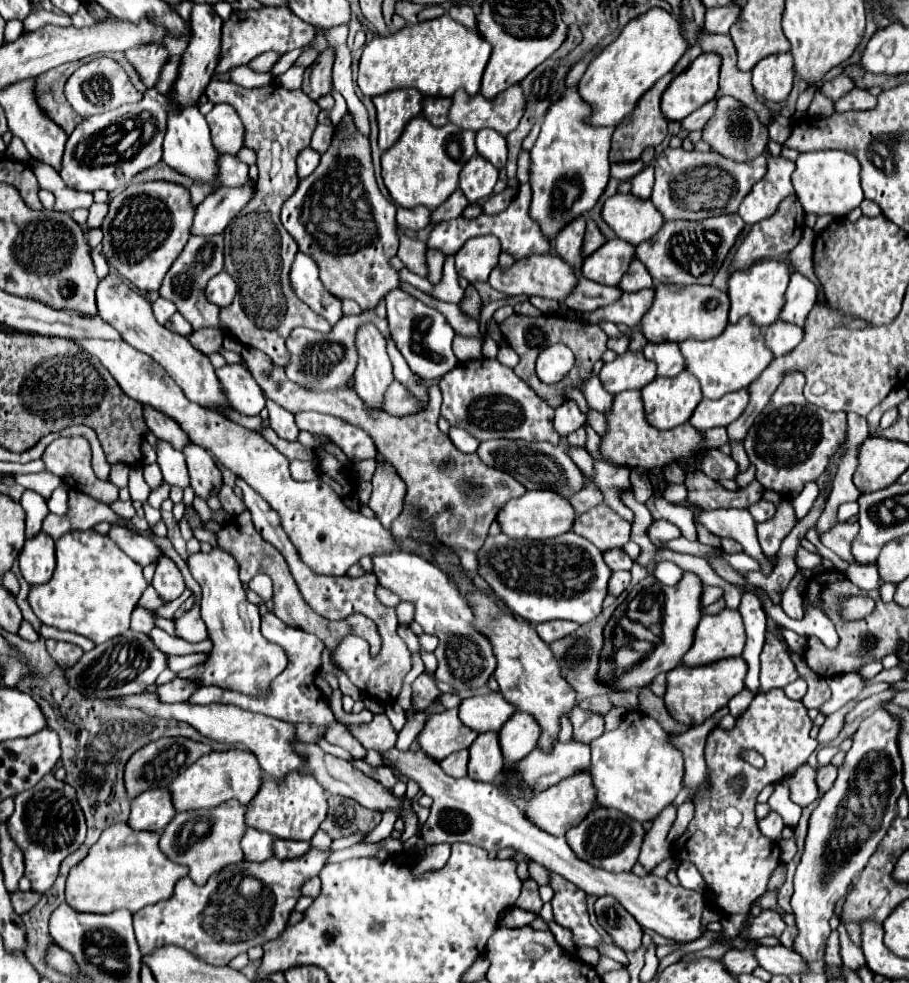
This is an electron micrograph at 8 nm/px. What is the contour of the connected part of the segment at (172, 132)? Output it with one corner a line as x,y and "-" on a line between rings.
199,105
189,107
177,107
169,111
167,115
167,131
163,141
163,161
177,169
179,173
185,173
193,177
195,181
213,181
217,173
217,151
211,145
209,127
205,121
205,115
199,111

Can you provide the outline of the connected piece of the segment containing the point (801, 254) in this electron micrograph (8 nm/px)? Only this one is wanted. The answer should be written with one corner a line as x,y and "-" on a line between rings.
805,229
805,231
803,231
803,237
801,237
801,241
799,241
799,245
797,245
793,251
789,251
789,265
791,265
793,271
805,275
807,279
811,279
811,281
817,285
817,301
821,303
821,297
825,297
825,295
823,295
823,287
821,287
819,279
815,277
815,273
813,273
813,263
811,263
813,239
815,239
813,229

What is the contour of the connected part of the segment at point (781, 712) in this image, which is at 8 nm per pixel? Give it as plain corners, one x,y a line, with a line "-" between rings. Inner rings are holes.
773,689
753,699
749,709
737,719
733,731
715,727
707,737
705,761
709,769
709,789
697,793
695,817
687,831
675,841
673,857
691,861
701,871
709,891
717,895
715,907
725,915
747,913
751,903
765,893
773,871
779,867
779,847
759,831
755,803
765,785
785,779
817,749
819,743
809,737
811,727
813,721
807,717
805,705
789,699
781,689
-
743,751
757,751
763,755
765,767
751,767
741,757
-
735,775
745,777
745,791
741,795
729,789
729,781

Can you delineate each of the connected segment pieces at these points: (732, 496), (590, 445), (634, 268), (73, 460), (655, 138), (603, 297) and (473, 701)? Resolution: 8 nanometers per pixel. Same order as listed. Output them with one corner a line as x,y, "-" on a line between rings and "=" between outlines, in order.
701,471
687,473
685,479
689,501
699,503
703,509
719,509
719,507
749,507
757,503
765,491
765,487
753,479
747,487
739,491
727,491
719,481
705,477
=
585,425
585,431
587,431
587,443
585,443
585,449
595,457
595,459
603,459
601,455
597,455
597,445
599,445
599,435
593,431
591,425
=
637,259
631,261
627,273
621,277
621,283
619,283
619,287
625,289
625,291
629,291
629,293
647,289
647,287
651,287
651,285
653,285
651,275
647,273
645,265
641,265
641,261
637,261
=
61,437
61,439
55,439
51,445
47,445
45,453
43,453
43,463
45,463
45,469
53,475
57,475
69,489
77,489
105,505
111,505
119,499
119,489
113,485
113,483
107,483
107,481
101,481
95,477
93,469
91,469
91,449
89,449
89,443
83,439
83,437
=
665,75
661,77
661,81
657,81
657,85
653,85
649,89
649,93
645,93
641,97
641,101
637,103
637,107
633,109
633,113
615,129
613,133
613,141
611,141
611,161
631,161
631,159
639,159
643,149
653,145
657,147
665,135
667,135
667,121
663,117
663,111
661,111
661,95
665,91
665,87
671,83
673,75
=
581,277
577,289
569,295
569,299
565,303
575,311
589,313
589,311
597,311
601,307
607,307
607,305
619,301
621,295
623,295
623,291
619,287
599,285
599,283
593,283
593,281
=
489,693
489,695
475,695
469,699
463,699
459,705
459,719
465,727
487,733
487,731
499,731
501,725
515,713
513,705
509,705
501,693

